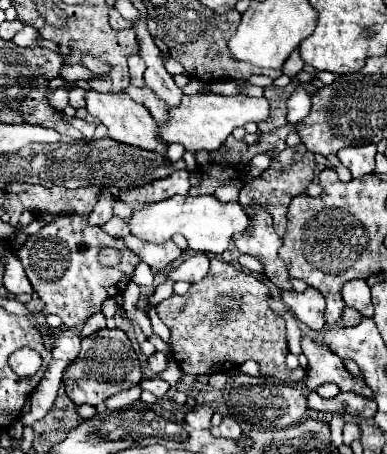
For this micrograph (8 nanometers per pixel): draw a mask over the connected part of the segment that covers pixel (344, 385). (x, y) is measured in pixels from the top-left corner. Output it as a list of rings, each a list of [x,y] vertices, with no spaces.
[[[301,337],[301,349],[311,367],[311,373],[305,381],[305,387],[309,391],[317,391],[317,387],[323,383],[335,383],[341,391],[355,391],[371,397],[371,387],[365,381],[351,377],[349,371],[343,367],[341,357],[331,353],[331,349],[315,343],[311,337]]]

